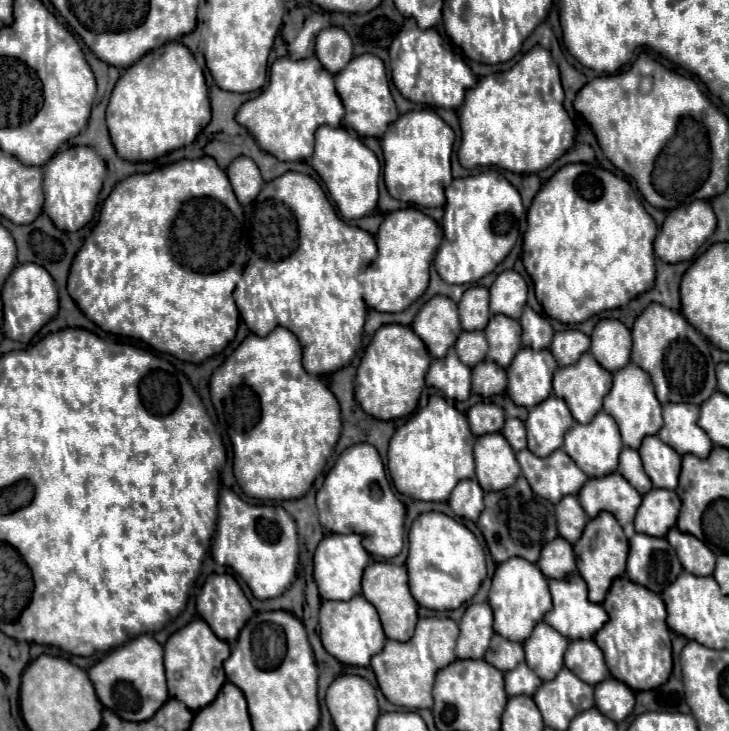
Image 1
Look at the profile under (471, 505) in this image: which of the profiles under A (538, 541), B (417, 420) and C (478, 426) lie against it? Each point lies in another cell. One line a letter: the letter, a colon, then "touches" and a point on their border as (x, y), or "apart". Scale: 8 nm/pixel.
A: touches (484, 507)
B: touches (456, 484)
C: apart

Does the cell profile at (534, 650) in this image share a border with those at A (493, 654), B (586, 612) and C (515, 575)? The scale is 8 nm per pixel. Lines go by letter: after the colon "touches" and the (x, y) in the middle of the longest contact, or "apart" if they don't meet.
A: touches (523, 652)
B: touches (555, 629)
C: touches (531, 631)

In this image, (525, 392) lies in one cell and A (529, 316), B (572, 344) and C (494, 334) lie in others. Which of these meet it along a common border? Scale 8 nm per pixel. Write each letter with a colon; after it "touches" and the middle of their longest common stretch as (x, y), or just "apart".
A: touches (535, 349)
B: touches (554, 357)
C: touches (513, 357)

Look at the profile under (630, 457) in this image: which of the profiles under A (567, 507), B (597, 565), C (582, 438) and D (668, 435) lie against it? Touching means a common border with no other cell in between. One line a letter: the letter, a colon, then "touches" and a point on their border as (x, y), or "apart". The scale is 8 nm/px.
A: apart
B: apart
C: touches (618, 459)
D: apart

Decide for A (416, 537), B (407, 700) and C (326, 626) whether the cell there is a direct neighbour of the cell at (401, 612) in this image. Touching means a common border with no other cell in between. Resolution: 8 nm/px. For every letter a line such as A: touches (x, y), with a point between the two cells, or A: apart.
A: touches (409, 587)
B: touches (406, 640)
C: touches (377, 614)

